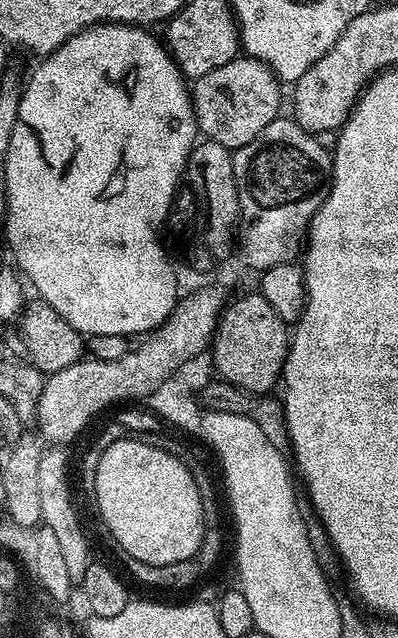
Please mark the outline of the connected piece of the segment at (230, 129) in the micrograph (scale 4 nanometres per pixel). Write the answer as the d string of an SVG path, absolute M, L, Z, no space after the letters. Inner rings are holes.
M236 57L221 69L212 69L205 77L194 80L190 88L191 104L195 106L195 125L203 139L212 139L232 149L249 145L253 137L274 119L280 118L281 84L259 59Z

